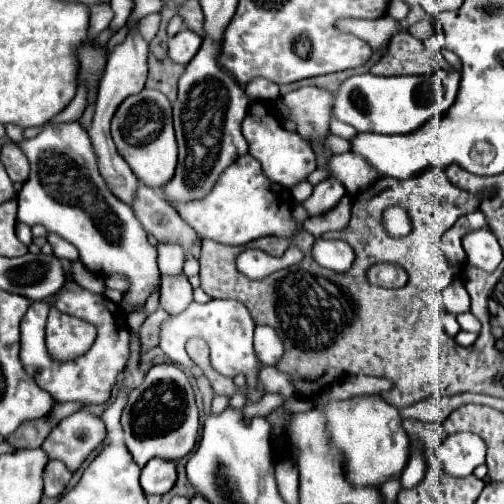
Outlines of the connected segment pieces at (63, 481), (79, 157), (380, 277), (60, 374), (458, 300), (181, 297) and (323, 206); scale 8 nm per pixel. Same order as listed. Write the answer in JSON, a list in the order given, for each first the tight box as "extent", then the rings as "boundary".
[{"extent":[44,460,72,496],"boundary":[[[50,460],[48,468],[44,470],[44,496],[60,496],[66,490],[70,478],[72,472],[66,468],[64,462]]]},{"extent":[18,122,160,304],"boundary":[[[78,122],[70,124],[54,124],[44,126],[44,130],[32,138],[18,144],[22,152],[30,160],[30,178],[24,182],[20,194],[18,194],[18,222],[24,222],[28,226],[42,224],[48,232],[60,234],[64,240],[72,242],[80,252],[80,262],[94,274],[110,276],[116,272],[122,272],[130,278],[130,288],[126,292],[126,298],[130,304],[140,304],[148,300],[148,292],[160,284],[160,274],[156,268],[156,248],[150,244],[146,230],[136,220],[130,206],[116,200],[112,192],[108,192],[98,168],[96,168],[96,154],[92,148],[92,142],[86,134],[86,130]]]},{"extent":[368,264,408,288],"boundary":[[[376,264],[368,270],[368,280],[376,286],[382,288],[402,288],[408,280],[406,280],[406,270],[398,264]]]},{"extent":[20,282,130,404],"boundary":[[[76,282],[64,284],[64,288],[58,292],[58,300],[54,306],[64,314],[84,318],[86,322],[94,324],[98,328],[96,342],[84,356],[80,356],[72,362],[64,362],[64,364],[54,362],[48,356],[48,350],[44,348],[44,326],[46,326],[50,306],[46,302],[34,302],[28,308],[28,312],[24,314],[22,326],[20,326],[20,330],[22,330],[20,360],[24,364],[24,370],[36,380],[36,384],[40,388],[50,392],[54,396],[54,400],[58,400],[58,402],[76,400],[82,404],[104,404],[110,398],[118,372],[126,366],[126,362],[130,358],[130,330],[122,316],[120,306],[114,304],[112,300],[108,300],[106,296],[84,290]]]},{"extent":[444,278,470,314],"boundary":[[[454,278],[450,286],[444,288],[444,306],[450,314],[462,314],[470,310],[470,296],[460,278]]]},{"extent":[160,276,192,316],"boundary":[[[180,276],[180,280],[162,280],[160,286],[160,308],[164,308],[170,316],[180,314],[192,302],[192,286],[186,276]]]},{"extent":[304,178,346,216],"boundary":[[[326,178],[314,188],[312,196],[304,202],[304,206],[310,212],[310,216],[318,216],[328,212],[344,194],[346,194],[346,188],[342,182],[338,182],[336,178]]]}]

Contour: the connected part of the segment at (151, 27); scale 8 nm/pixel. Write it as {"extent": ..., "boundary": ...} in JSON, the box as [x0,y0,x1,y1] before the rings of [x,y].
{"extent":[138,14,160,42],"boundary":[[[148,14],[138,22],[138,30],[144,36],[144,40],[148,40],[148,42],[156,36],[158,28],[160,28],[160,14]]]}

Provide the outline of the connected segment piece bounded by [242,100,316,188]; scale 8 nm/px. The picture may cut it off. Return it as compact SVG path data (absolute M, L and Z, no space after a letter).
M252 100L248 116L242 122L242 134L250 144L250 154L262 164L264 174L270 180L284 184L286 188L296 186L316 170L316 158L314 158L316 154L312 152L310 144L298 132L290 132L282 128L280 122L268 112L268 106L264 102Z

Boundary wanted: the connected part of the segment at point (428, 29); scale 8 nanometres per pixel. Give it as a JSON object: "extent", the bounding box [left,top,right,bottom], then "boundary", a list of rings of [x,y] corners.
{"extent":[408,22,432,40],"boundary":[[[418,22],[418,24],[410,26],[408,32],[410,32],[412,36],[416,36],[418,40],[426,40],[426,38],[432,34],[432,24],[430,24],[430,22]]]}

